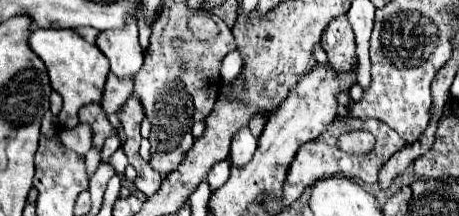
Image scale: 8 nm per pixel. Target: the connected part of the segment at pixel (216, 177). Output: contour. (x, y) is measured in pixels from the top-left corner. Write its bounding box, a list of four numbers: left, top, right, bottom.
[207,160,231,190]

